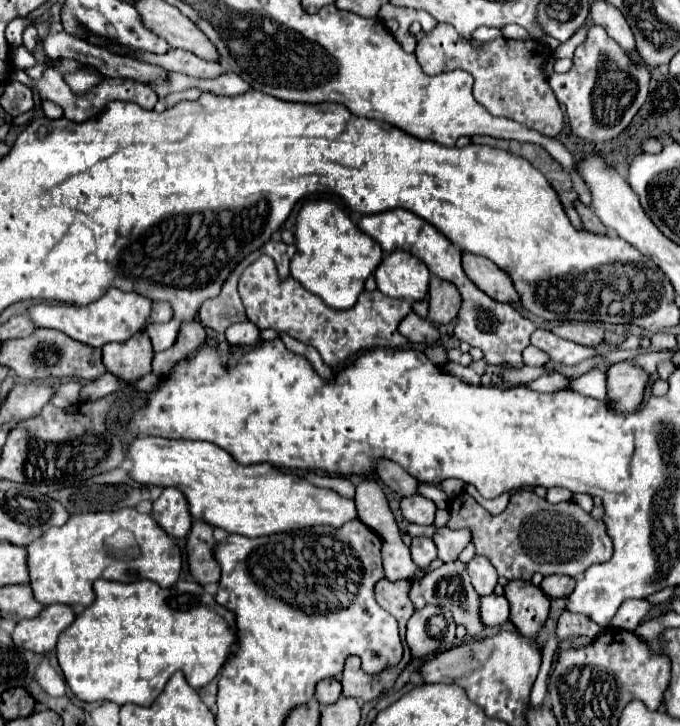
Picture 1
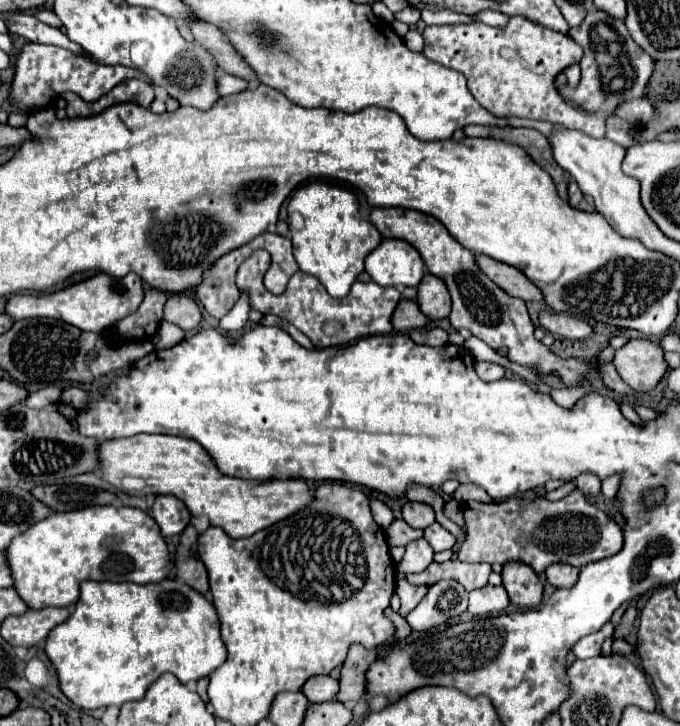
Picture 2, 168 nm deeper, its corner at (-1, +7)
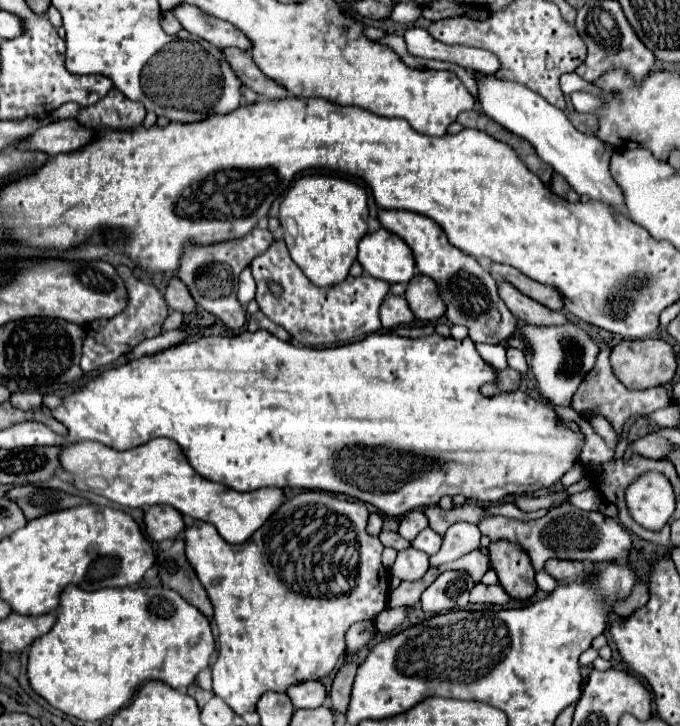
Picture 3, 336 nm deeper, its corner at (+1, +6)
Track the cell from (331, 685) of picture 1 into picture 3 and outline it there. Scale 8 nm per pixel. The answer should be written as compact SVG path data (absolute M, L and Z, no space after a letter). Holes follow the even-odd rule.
M316 680L292 684L292 688L288 688L286 694L290 696L294 708L306 708L306 710L318 708L326 700L326 688Z

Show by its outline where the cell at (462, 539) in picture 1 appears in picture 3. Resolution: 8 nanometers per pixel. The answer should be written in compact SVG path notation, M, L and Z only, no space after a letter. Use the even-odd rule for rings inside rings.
M430 528L422 530L422 532L412 540L412 548L422 550L422 552L426 552L428 556L436 554L436 552L440 550L440 544L442 544L442 536L436 534L436 532L432 532Z

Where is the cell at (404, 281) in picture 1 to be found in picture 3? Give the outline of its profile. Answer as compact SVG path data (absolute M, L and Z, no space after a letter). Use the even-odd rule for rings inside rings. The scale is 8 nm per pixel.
M386 228L370 232L360 240L358 262L366 274L390 284L408 284L416 270L408 244Z

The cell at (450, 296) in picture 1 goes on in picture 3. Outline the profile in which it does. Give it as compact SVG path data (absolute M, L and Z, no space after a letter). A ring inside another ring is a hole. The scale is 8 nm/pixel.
M416 274L404 292L404 298L416 318L436 322L444 316L444 302L438 296L438 288L432 278Z

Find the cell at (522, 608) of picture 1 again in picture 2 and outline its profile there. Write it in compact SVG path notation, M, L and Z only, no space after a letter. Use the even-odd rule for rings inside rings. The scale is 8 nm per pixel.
M508 563L502 571L502 585L506 587L510 601L518 607L530 609L538 607L542 603L544 585L540 583L538 575L532 571L532 567L524 563Z

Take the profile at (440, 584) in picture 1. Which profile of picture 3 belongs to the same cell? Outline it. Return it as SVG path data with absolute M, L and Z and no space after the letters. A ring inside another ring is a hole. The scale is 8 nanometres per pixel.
M386 608L384 612L380 612L380 616L376 616L374 626L380 634L388 634L396 626L400 626L404 618L406 618L406 608Z

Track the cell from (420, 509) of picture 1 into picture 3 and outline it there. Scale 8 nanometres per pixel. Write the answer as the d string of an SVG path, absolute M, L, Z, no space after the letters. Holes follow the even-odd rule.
M414 510L414 512L408 512L402 518L398 534L402 538L406 538L406 540L414 540L426 526L428 526L428 518L424 516L424 512L422 510Z

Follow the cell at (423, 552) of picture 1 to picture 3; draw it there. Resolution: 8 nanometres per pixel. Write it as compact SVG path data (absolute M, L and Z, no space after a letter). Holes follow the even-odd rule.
M406 548L398 552L398 558L392 566L392 574L398 576L400 580L406 582L416 582L420 580L428 570L428 556L420 550L414 548Z

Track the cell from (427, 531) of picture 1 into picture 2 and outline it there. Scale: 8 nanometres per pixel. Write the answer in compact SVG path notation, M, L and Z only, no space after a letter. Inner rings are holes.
M396 519L388 529L386 529L386 537L388 537L388 545L408 545L410 541L422 537L424 531L422 529L410 529L410 525L404 519Z

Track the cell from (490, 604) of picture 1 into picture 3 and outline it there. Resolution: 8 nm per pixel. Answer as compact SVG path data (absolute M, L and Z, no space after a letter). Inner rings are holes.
M476 584L470 592L471 604L498 604L498 606L504 606L509 600L510 596L504 592L504 588L500 584L496 584L496 586Z

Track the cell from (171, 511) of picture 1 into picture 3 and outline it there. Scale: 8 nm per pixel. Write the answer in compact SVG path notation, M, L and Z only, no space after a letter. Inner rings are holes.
M148 506L144 510L146 536L154 542L174 540L184 530L182 514L172 506Z

